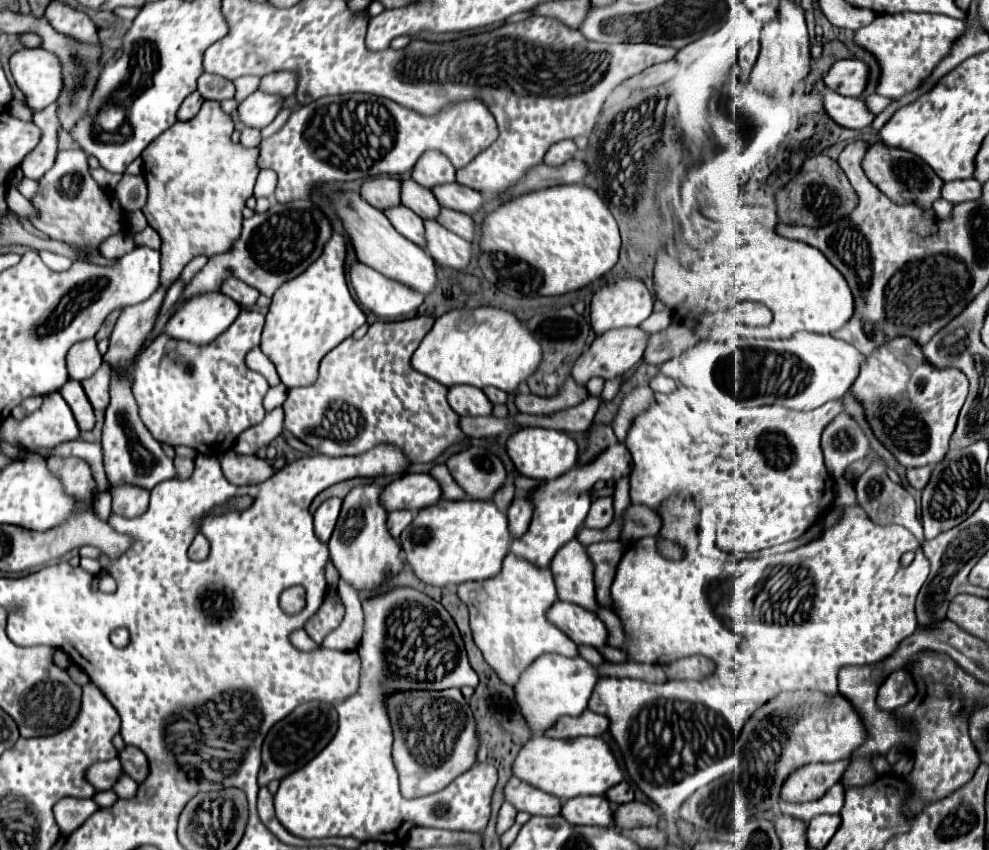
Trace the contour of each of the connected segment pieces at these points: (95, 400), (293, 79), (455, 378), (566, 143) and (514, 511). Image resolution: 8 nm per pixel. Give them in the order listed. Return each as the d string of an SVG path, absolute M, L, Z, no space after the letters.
M101 366L91 378L83 380L83 390L93 406L93 410L105 410L109 406L109 366Z
M281 72L281 74L267 74L261 78L259 90L271 92L271 94L281 94L281 96L291 96L297 90L297 74Z
M499 308L451 310L435 320L435 326L413 352L411 366L421 374L441 382L443 386L469 384L477 388L495 386L507 394L517 392L517 384L525 382L541 362L541 346L515 314Z
M561 140L547 150L543 162L547 162L549 166L559 166L559 164L571 160L575 156L575 150L577 150L577 146L573 140Z
M517 494L513 504L507 510L509 530L513 530L513 540L517 540L525 534L525 530L529 528L531 516L533 516L533 506L531 506L527 494Z

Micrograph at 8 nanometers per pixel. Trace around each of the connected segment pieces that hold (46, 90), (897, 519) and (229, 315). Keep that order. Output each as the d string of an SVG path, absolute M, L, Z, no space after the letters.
M23 48L9 58L9 68L31 110L43 110L59 98L63 84L61 64L51 52Z
M881 462L873 464L867 472L863 472L859 476L859 480L855 482L855 492L857 492L859 504L863 506L863 510L867 512L867 516L873 522L877 522L877 524L901 524L909 532L913 532L913 536L917 540L923 540L923 526L917 520L917 506L915 506L913 496L901 484L895 484L887 478L885 466Z
M221 292L197 294L197 298L191 298L189 302L181 302L181 306L177 306L177 310L173 312L173 318L169 318L169 322L165 324L165 334L179 340L195 342L195 344L209 344L233 324L239 312L241 312L241 306Z

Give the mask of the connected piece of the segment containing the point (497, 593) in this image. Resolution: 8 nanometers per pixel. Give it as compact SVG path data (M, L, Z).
M509 552L497 578L487 578L485 582L463 582L457 588L457 596L469 608L469 624L477 648L507 686L515 686L521 672L541 654L577 656L577 644L545 618L549 606L557 600L549 568L533 566Z

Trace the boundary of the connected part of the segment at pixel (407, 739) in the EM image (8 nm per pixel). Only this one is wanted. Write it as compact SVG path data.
M461 690L393 692L385 700L385 708L393 728L393 762L399 772L403 798L419 798L439 792L475 764L475 720Z

